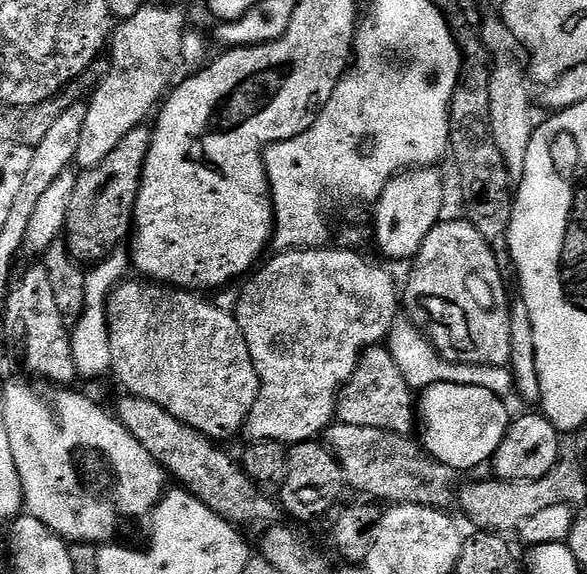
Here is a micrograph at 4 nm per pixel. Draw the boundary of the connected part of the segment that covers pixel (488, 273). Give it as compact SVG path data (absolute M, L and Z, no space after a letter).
M442 219L423 239L412 265L409 281L427 304L445 313L449 297L453 297L453 305L461 316L453 325L454 351L474 353L489 367L508 366L513 357L513 313L500 305L505 297L505 277L488 239L469 221Z

